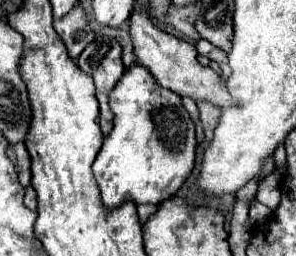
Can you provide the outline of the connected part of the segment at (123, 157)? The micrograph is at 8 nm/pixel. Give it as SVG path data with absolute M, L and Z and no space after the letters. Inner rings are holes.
M134 62L130 68L124 70L122 78L116 82L114 90L110 92L110 110L114 114L114 128L104 138L104 144L94 162L94 176L100 186L104 206L112 210L120 206L126 198L132 198L136 204L160 204L162 200L174 196L176 190L190 176L196 154L194 122L190 120L182 104L182 98L172 90L164 90L154 80L150 70Z

